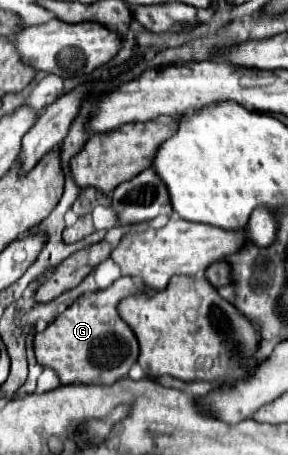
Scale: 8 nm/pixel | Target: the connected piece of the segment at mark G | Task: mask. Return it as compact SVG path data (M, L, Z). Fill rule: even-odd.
M120 277L104 291L94 291L88 297L82 295L72 301L72 307L68 307L64 313L60 313L42 333L34 335L34 355L36 361L42 367L52 367L62 383L84 383L84 385L112 385L118 379L126 377L130 367L138 359L138 341L130 341L130 327L120 319L116 305L120 299L128 295L136 295L146 291L144 285L136 283L132 277Z

